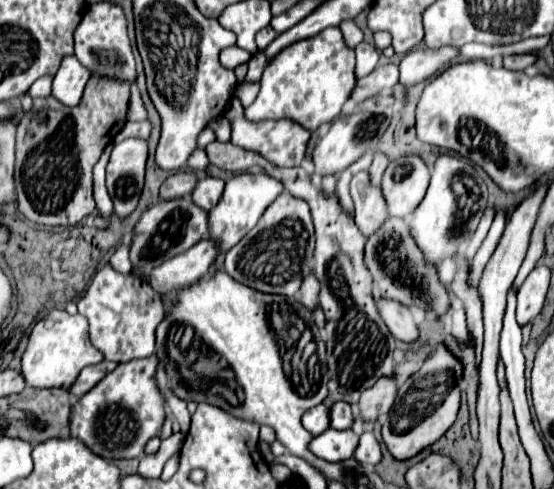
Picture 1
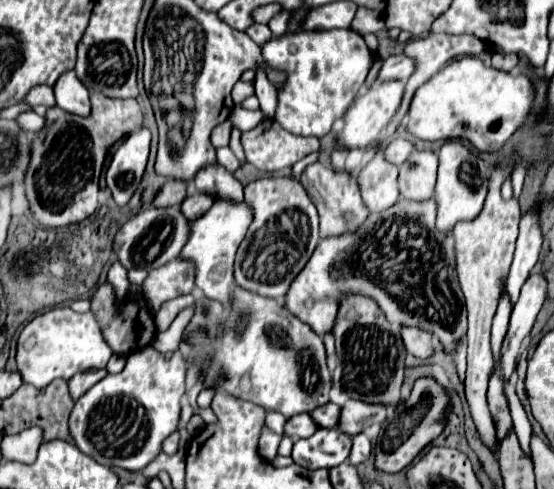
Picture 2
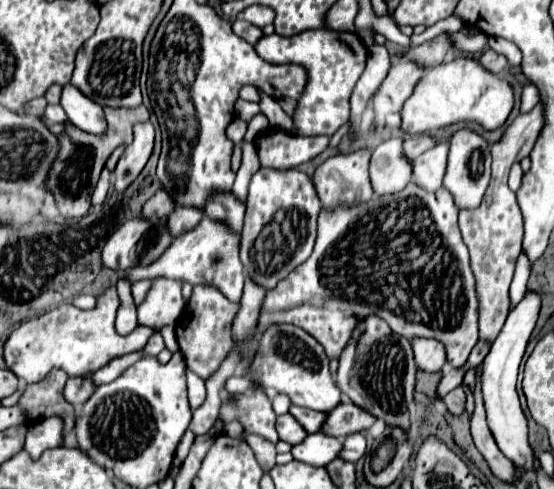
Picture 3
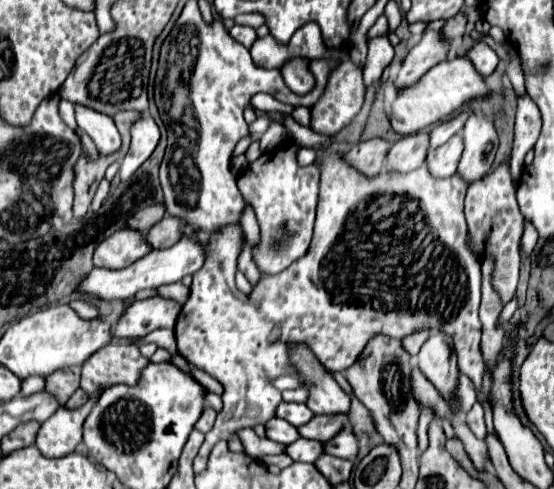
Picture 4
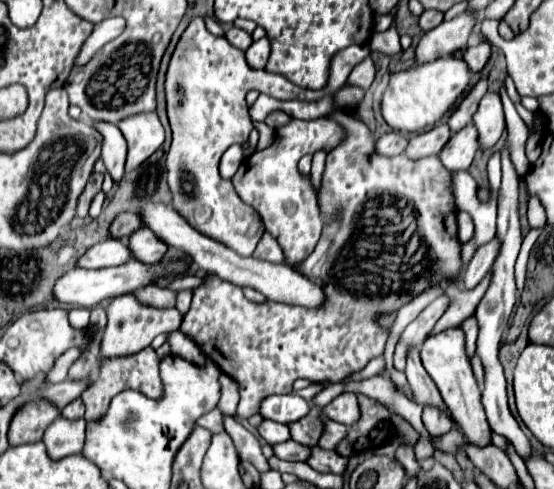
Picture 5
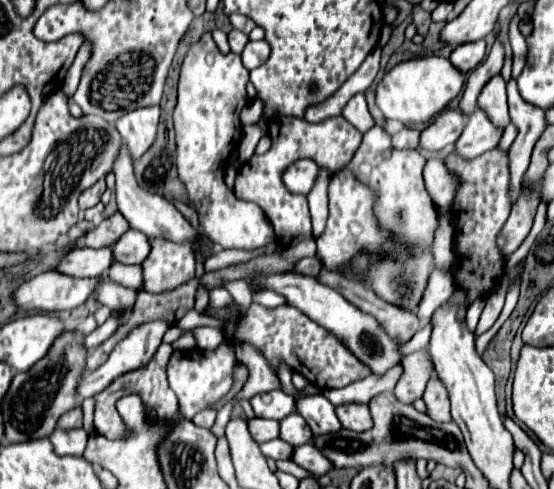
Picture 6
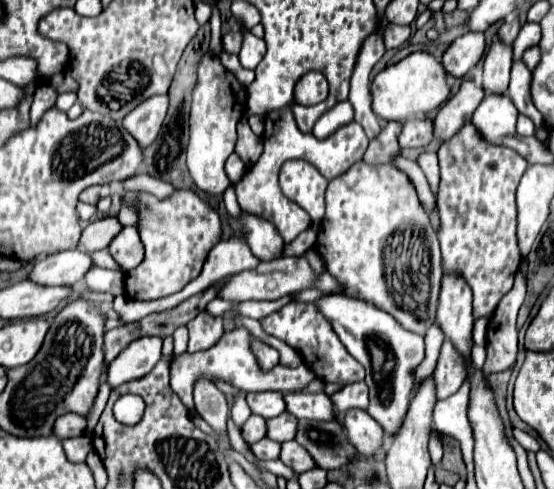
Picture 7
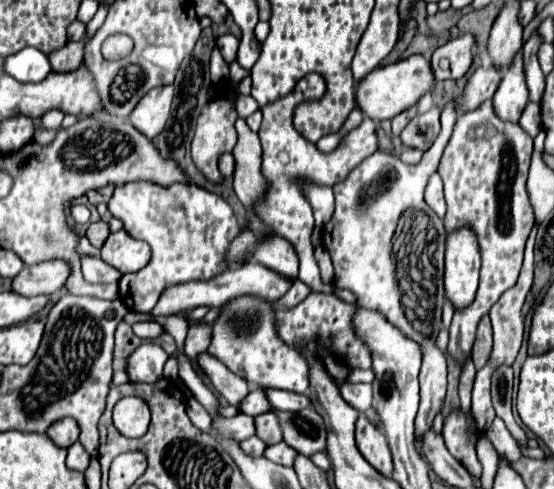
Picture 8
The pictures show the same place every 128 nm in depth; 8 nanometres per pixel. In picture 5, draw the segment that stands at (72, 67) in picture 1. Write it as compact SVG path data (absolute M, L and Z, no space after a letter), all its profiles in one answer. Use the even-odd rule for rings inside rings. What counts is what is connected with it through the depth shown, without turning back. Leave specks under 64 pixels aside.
M96 122L96 132L102 136L102 160L106 170L118 182L124 174L124 160L126 160L126 140L116 124L110 122Z

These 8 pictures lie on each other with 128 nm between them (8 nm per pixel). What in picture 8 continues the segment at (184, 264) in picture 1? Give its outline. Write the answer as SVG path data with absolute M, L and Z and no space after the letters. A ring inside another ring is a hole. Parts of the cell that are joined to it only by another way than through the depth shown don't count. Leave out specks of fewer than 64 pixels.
M82 258L82 272L84 278L92 284L114 284L120 280L120 272L116 272L116 268L108 266L102 258ZM146 342L140 344L132 356L128 356L128 378L130 382L156 382L162 378L162 368L166 362L168 354L164 352L164 348L160 348L160 344L154 342Z

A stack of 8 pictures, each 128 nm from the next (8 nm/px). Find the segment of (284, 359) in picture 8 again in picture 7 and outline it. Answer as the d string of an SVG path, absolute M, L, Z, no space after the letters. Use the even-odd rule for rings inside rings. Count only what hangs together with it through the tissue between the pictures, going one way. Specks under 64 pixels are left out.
M238 326L234 332L222 334L222 338L208 350L204 352L184 352L180 356L174 356L172 366L170 366L170 378L172 378L172 390L180 396L180 400L184 402L184 406L194 412L194 402L192 402L192 392L198 380L214 380L220 378L228 384L232 384L238 390L244 392L262 392L262 390L278 390L278 392L296 392L302 390L310 380L314 380L312 372L308 372L308 368L298 366L298 368L284 368L284 366L276 366L270 372L262 372L258 362L254 360L250 346L248 346L248 338L250 332L242 326Z

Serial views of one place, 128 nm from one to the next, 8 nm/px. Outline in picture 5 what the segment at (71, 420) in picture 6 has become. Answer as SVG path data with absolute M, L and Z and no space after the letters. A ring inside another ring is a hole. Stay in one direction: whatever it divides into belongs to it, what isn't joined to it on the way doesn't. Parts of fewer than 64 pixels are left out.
M82 398L72 400L72 402L62 410L62 416L64 416L64 418L68 418L68 420L82 418L82 416L84 416L84 404L82 404Z

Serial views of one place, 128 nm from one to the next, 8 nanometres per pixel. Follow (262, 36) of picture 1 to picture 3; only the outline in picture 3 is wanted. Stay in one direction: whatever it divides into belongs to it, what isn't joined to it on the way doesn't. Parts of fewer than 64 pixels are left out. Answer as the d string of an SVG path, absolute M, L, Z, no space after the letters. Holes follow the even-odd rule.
M234 20L234 26L232 30L236 32L236 36L248 40L250 44L256 44L264 34L262 34L262 28L250 24L250 22L244 22L244 20Z

